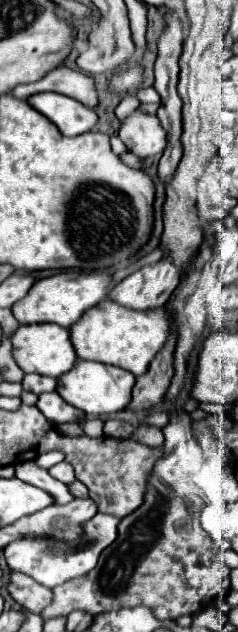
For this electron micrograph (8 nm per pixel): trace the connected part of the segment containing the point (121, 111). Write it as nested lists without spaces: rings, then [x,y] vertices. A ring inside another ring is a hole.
[[[125,96],[125,98],[119,102],[119,106],[115,108],[117,118],[119,118],[119,120],[123,120],[123,118],[125,118],[127,114],[131,114],[139,104],[141,104],[141,102],[137,100],[137,96]]]

